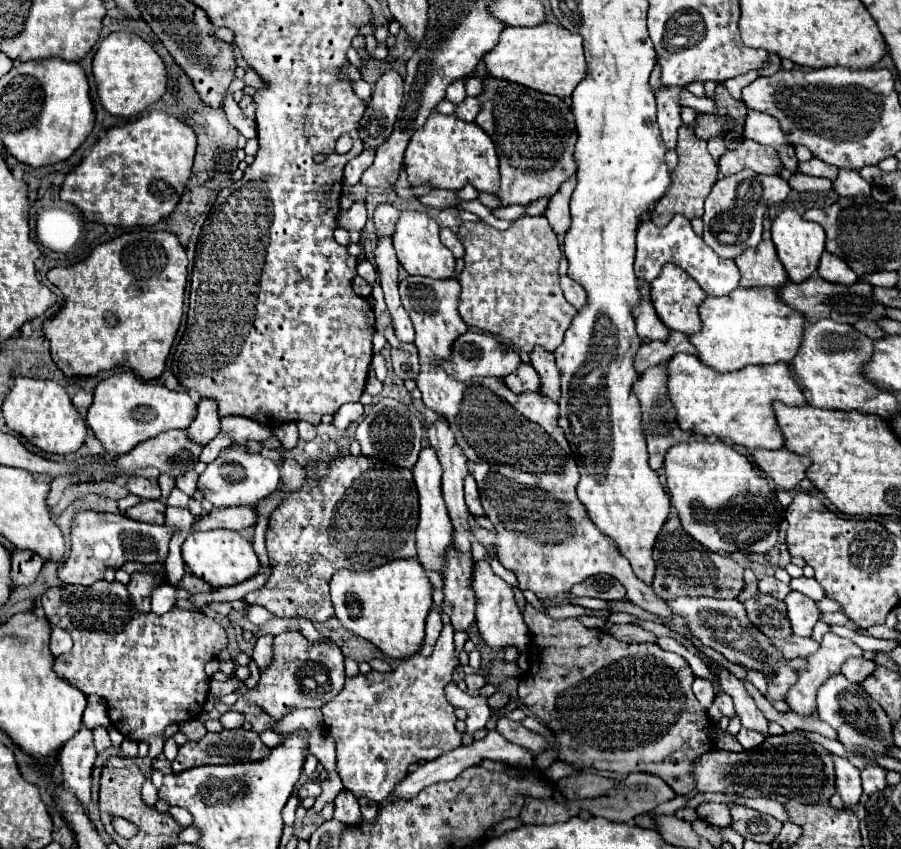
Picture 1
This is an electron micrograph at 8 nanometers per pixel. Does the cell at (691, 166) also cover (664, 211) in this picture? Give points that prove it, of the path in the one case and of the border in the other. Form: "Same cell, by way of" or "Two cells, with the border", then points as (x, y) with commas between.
Same cell, by way of (676, 184)

